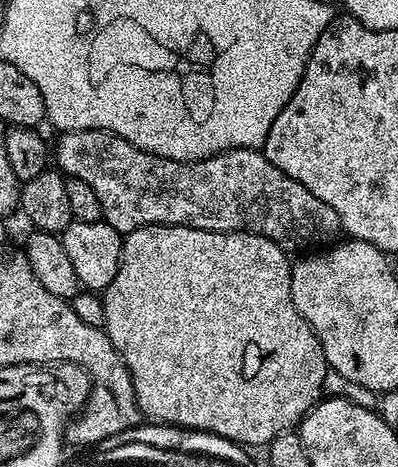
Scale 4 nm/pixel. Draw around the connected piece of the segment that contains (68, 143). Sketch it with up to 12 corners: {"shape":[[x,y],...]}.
{"shape":[[66,130],[60,173],[121,236],[185,226],[285,252],[341,233],[330,204],[259,149],[197,162]]}

